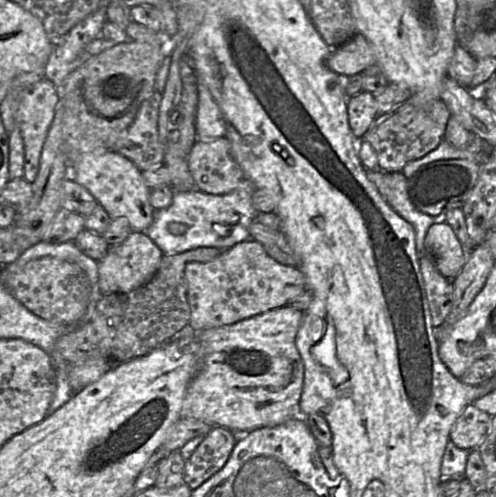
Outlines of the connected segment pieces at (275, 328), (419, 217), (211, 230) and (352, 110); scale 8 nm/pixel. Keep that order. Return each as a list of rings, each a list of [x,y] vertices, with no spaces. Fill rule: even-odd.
[[[284,306],[238,321],[234,324],[194,331],[185,327],[175,340],[190,347],[199,363],[199,370],[191,380],[181,409],[181,418],[203,421],[211,427],[223,427],[233,434],[274,427],[290,419],[305,420],[299,410],[304,384],[304,365],[296,348],[296,335],[303,312]]]
[[[377,169],[367,171],[367,178],[373,182],[388,204],[408,223],[415,231],[415,245],[418,258],[425,253],[424,239],[429,227],[443,222],[444,215],[430,216],[418,211],[411,203],[407,194],[407,177],[403,172],[389,172]]]
[[[244,178],[236,189],[223,195],[207,194],[197,188],[174,192],[169,207],[155,210],[153,222],[145,233],[163,255],[175,255],[199,247],[213,247],[222,251],[229,249],[250,239],[249,226],[252,221],[274,230],[279,229],[280,219],[275,212],[258,213],[254,209],[252,195],[256,189],[250,179]]]
[[[362,91],[349,97],[347,99],[347,113],[351,131],[355,137],[362,139],[378,115],[374,95]]]

